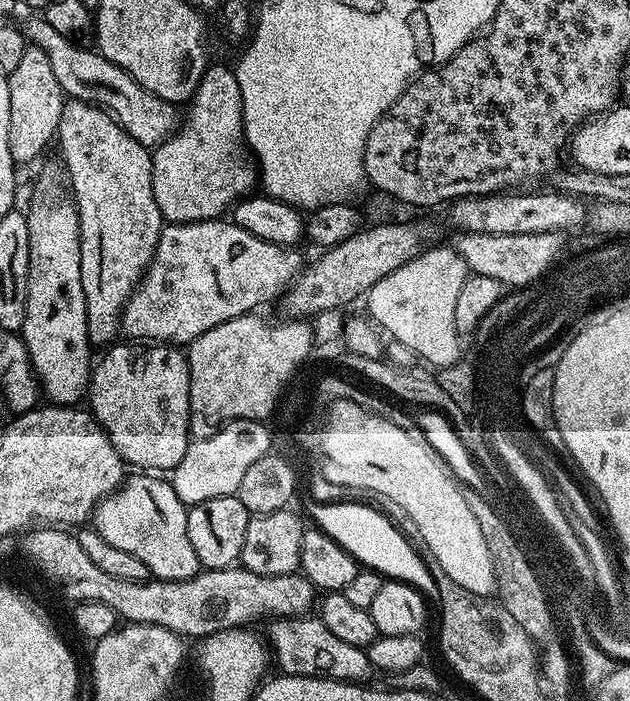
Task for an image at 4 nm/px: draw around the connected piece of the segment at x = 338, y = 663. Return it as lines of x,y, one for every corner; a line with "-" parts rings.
315,615
282,616
271,621
268,628
267,647
270,649
271,659
285,676
324,676
328,680
345,680
348,684
367,681
368,672
373,671
372,663
368,660
367,651
358,646
350,646
350,642
342,642

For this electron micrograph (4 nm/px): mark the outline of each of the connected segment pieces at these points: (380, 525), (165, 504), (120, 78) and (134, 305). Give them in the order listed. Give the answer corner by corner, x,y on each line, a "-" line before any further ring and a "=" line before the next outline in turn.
312,500
308,504
308,514
313,519
311,521
355,557
357,563
371,568
387,579
408,584
423,592
425,597
437,597
437,586
430,570
427,570
425,563
418,558
417,552
402,538
396,527
376,508
367,504
356,504
351,500
334,503
318,503
=
132,474
124,483
112,492
96,507
90,520
96,532
110,546
118,550
126,550
126,554
134,554
142,566
146,566
149,573
157,580
189,580
202,571
202,565
198,554
194,554
194,546
190,546
190,534
188,533
188,508
174,494
171,483
167,479
156,474
=
42,16
36,20
28,21
24,25
25,35
32,41
33,47
43,50
46,58
53,67
54,78
67,97
81,100
84,103
93,103
103,109
118,121
124,132
130,134
135,141
152,148
168,140
180,128
182,116
176,112
177,105
169,100
158,98
150,94
145,87
138,85
121,67
114,66
112,62
101,55
99,51
85,45
75,44
64,38
58,30
52,29
50,23
=
227,219
192,221
189,224
169,223
160,229
158,246
152,255
144,276
120,313
120,332
132,342
171,342
187,346
194,338
214,330
222,322
247,316
260,310
263,304
279,297
300,271
302,259
295,247
262,242

